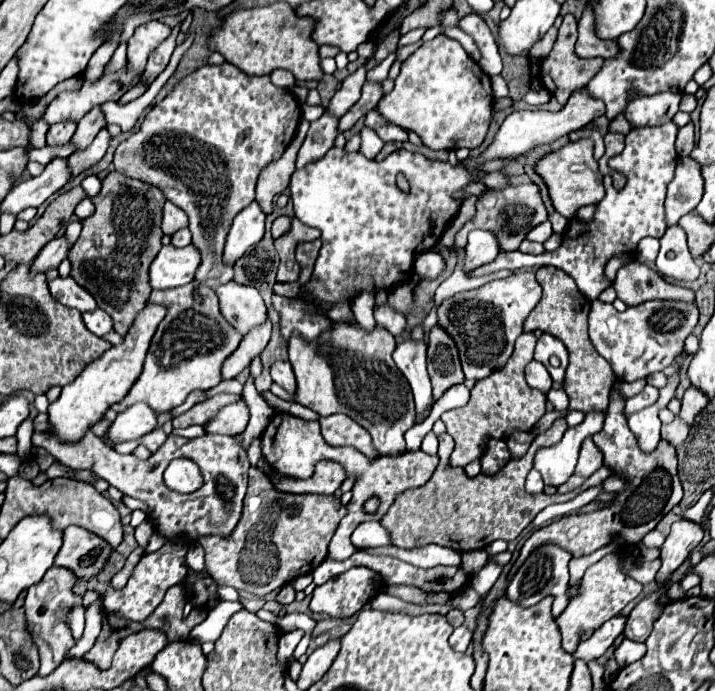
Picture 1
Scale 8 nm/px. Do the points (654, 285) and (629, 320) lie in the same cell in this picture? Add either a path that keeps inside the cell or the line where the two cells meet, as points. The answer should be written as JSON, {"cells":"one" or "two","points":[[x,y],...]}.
{"cells":"two","points":[[628,307],[638,306],[639,304],[643,304],[643,302],[653,300],[670,300],[686,303],[695,303]]}

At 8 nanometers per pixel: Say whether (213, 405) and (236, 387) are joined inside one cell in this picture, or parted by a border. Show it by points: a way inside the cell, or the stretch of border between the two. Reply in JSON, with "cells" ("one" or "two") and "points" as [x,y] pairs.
{"cells":"two","points":[[206,399],[212,398],[213,396],[222,393],[241,395]]}

